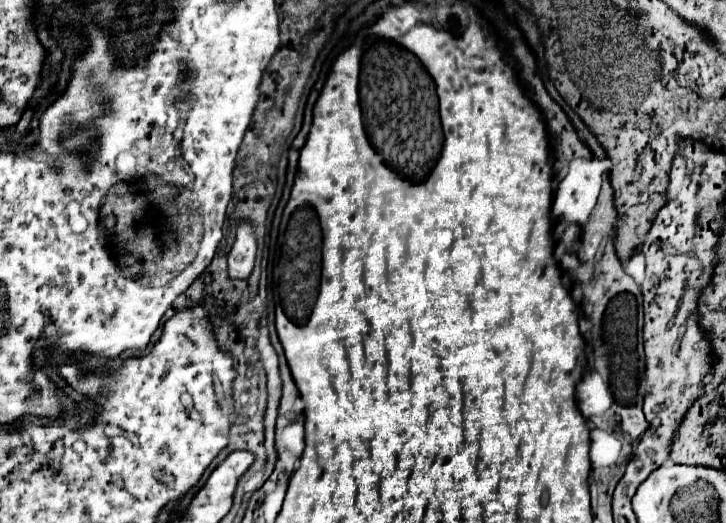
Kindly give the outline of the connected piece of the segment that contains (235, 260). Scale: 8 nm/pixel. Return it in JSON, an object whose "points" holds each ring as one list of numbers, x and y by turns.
{"points":[[240,223,236,241,228,253,228,275,230,279,246,279,256,259,256,237,248,223]]}

